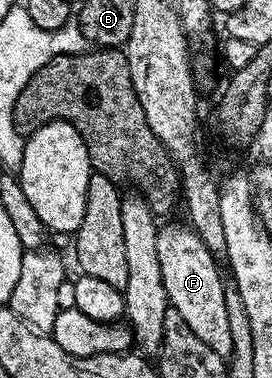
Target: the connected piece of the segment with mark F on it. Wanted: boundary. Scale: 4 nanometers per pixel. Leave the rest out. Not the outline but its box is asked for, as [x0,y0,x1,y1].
[156,224,234,358]

